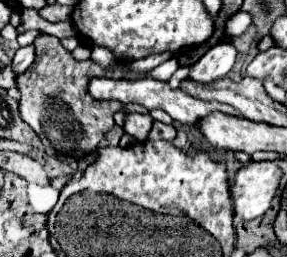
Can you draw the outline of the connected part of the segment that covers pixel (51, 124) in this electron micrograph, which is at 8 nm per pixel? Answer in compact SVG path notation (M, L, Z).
M40 33L34 41L34 63L16 77L20 91L20 117L36 131L46 147L52 147L62 159L78 159L84 153L96 151L104 135L114 127L112 115L122 109L116 101L96 101L86 93L86 81L90 77L144 77L144 73L104 71L94 61L76 61L66 51L58 37Z

